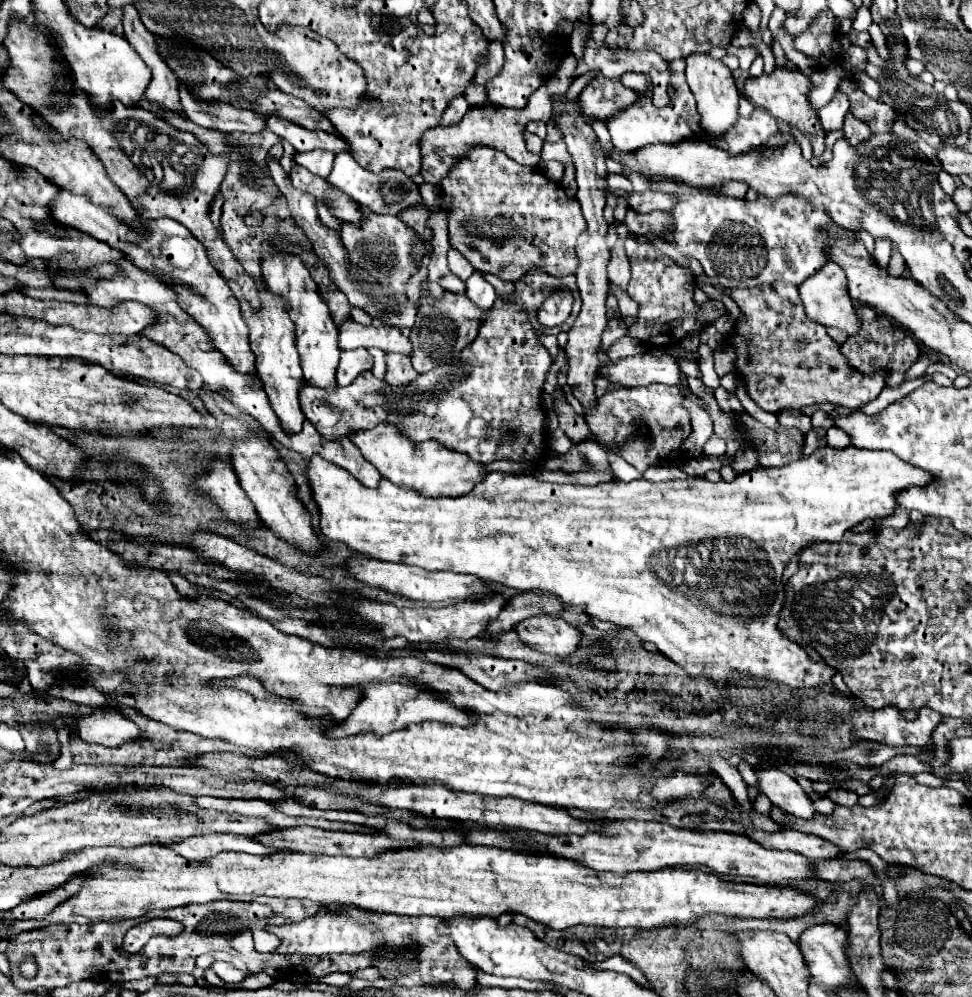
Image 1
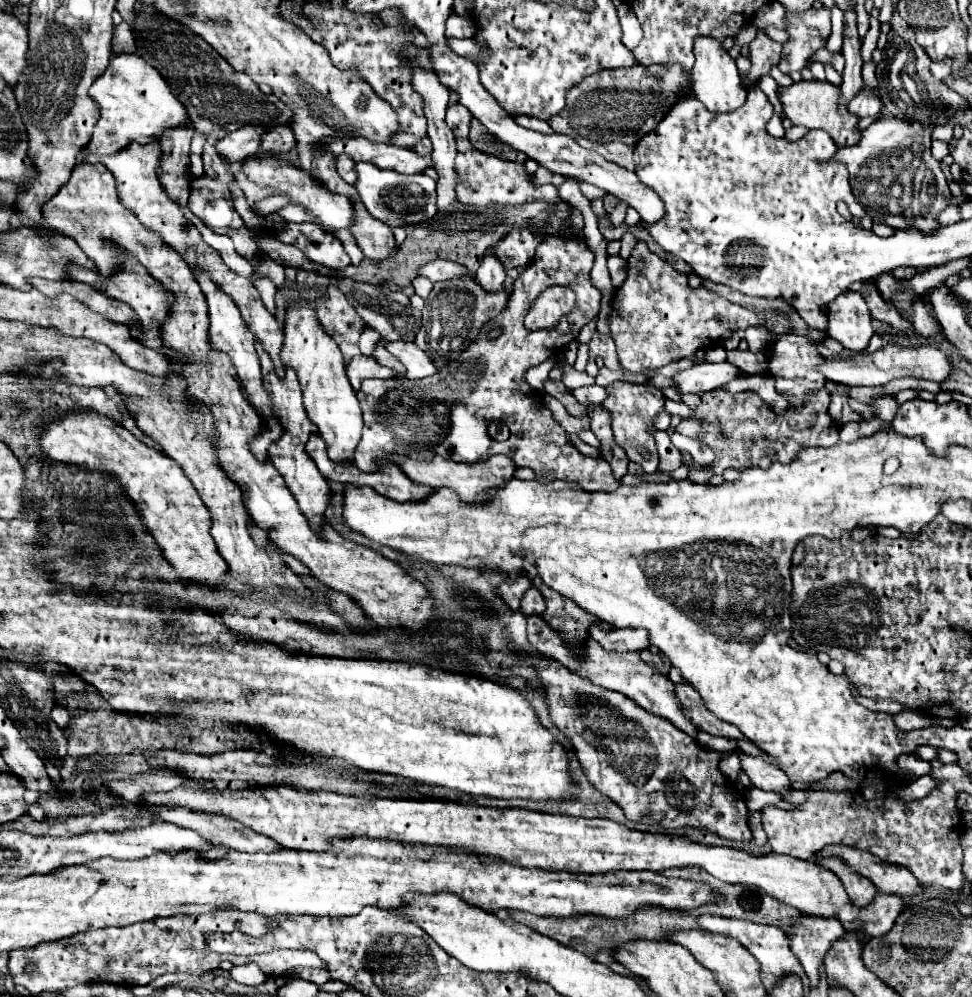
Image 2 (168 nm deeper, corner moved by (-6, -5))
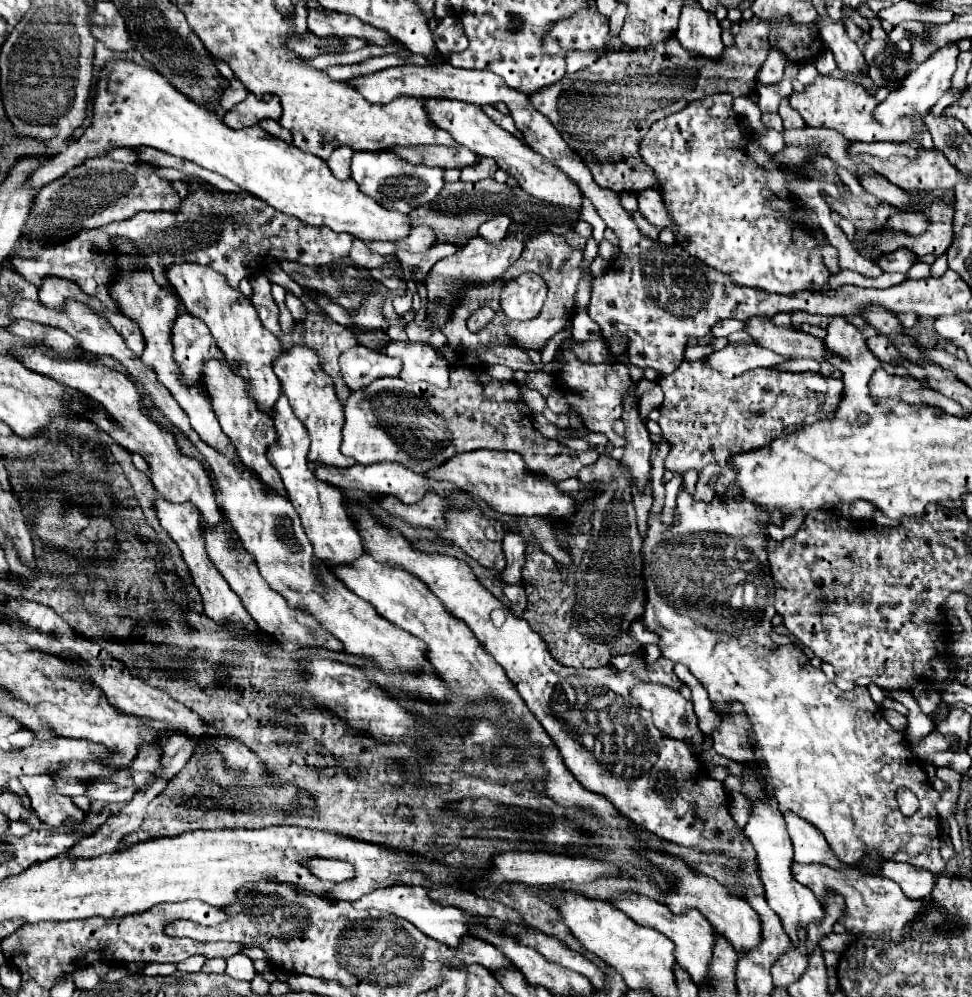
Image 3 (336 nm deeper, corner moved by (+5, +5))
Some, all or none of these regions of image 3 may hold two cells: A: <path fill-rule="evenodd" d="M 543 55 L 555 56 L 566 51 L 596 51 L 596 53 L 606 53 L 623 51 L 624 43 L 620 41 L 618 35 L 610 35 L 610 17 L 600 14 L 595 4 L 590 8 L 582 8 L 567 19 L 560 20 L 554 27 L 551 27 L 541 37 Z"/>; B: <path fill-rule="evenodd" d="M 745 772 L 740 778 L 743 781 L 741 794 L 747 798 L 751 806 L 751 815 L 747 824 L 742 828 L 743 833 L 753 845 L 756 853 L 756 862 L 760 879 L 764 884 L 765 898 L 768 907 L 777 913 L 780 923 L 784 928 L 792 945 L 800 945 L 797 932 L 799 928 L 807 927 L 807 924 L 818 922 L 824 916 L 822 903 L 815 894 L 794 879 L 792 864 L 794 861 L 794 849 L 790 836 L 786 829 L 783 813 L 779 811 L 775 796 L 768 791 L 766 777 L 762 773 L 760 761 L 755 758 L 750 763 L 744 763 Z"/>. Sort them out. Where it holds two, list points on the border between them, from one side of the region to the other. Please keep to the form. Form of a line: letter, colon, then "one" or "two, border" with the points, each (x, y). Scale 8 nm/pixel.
A: one
B: one

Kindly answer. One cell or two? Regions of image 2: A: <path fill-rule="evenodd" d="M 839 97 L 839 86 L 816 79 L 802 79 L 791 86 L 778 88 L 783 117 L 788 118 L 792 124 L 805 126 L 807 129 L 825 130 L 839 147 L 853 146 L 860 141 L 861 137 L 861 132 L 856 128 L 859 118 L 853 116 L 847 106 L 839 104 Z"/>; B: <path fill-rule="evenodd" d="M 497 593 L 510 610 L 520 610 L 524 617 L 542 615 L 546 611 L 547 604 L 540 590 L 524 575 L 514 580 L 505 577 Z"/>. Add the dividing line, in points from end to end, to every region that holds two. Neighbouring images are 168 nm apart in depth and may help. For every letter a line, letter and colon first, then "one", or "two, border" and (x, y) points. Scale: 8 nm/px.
A: one
B: two, border (532, 584), (521, 597), (519, 609)

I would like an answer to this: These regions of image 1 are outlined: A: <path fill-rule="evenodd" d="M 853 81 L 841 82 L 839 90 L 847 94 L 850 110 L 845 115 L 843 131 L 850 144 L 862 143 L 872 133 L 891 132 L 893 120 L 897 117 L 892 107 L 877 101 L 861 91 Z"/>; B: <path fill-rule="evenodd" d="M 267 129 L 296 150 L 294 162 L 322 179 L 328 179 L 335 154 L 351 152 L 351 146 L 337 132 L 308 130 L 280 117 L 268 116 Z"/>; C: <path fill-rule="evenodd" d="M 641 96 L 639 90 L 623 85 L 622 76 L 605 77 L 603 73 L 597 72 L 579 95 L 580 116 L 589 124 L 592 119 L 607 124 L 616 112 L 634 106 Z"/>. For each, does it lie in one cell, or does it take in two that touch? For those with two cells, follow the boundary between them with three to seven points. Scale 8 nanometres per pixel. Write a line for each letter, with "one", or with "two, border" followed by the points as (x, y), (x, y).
A: two, border (849, 112), (864, 121), (872, 132)
B: two, border (296, 152), (322, 149), (335, 153)
C: one

